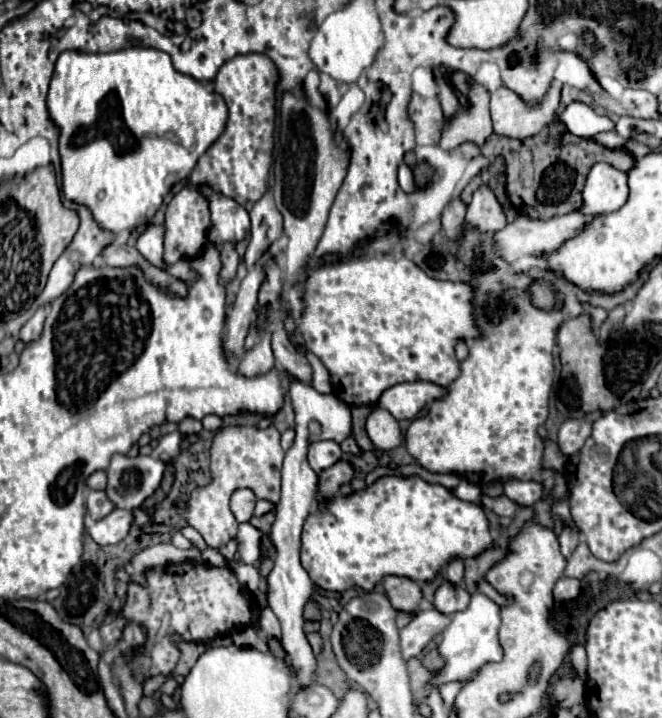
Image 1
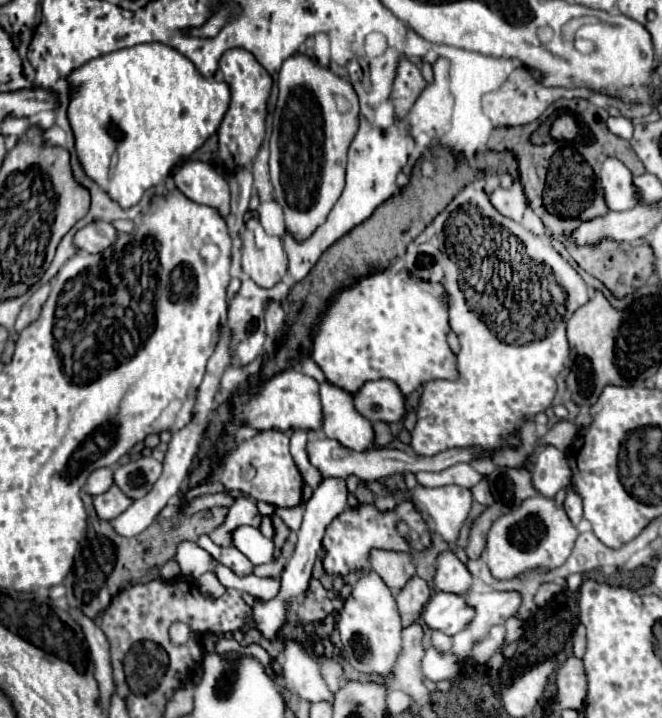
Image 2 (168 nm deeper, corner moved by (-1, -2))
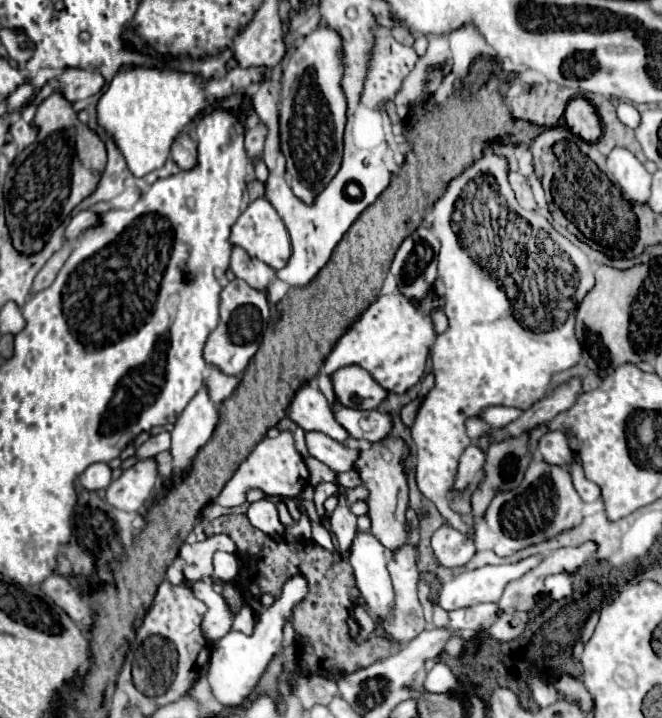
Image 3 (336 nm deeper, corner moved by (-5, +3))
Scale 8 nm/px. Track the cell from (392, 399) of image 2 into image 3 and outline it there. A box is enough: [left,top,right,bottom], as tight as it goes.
[330,365,388,409]

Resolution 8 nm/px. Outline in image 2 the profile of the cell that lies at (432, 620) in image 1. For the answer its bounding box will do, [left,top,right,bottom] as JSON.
[424,592,474,636]

